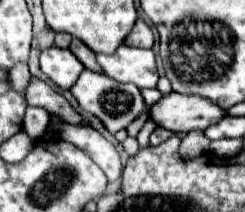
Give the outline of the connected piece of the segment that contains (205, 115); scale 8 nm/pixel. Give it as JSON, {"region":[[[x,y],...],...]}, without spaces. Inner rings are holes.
{"region":[[[166,94],[150,108],[150,116],[154,122],[170,132],[192,132],[192,130],[206,130],[208,126],[216,124],[226,116],[226,110],[210,104],[210,100],[202,96],[188,96],[188,94]]]}

